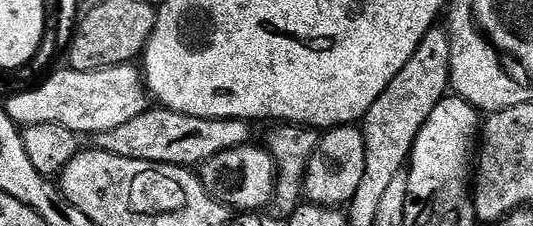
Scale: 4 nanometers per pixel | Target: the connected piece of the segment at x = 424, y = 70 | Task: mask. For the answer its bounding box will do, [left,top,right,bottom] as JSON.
[362,28,452,186]

